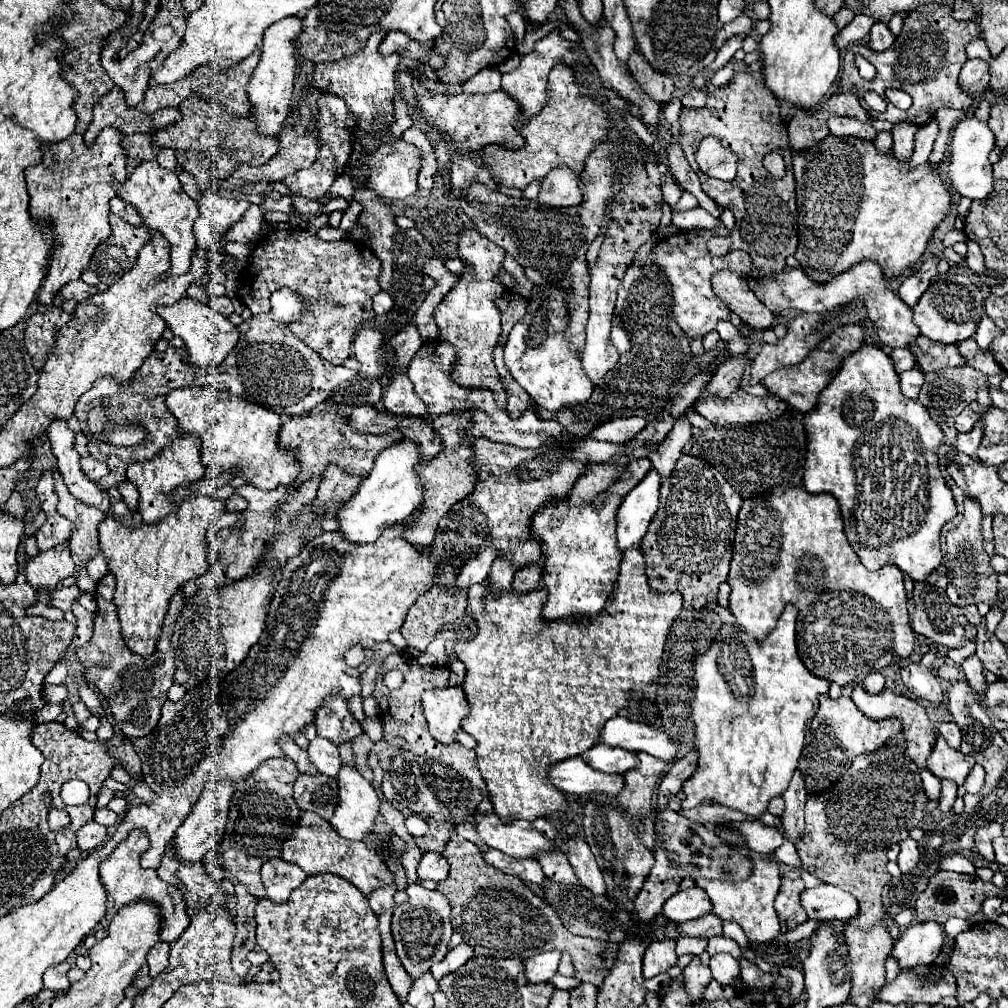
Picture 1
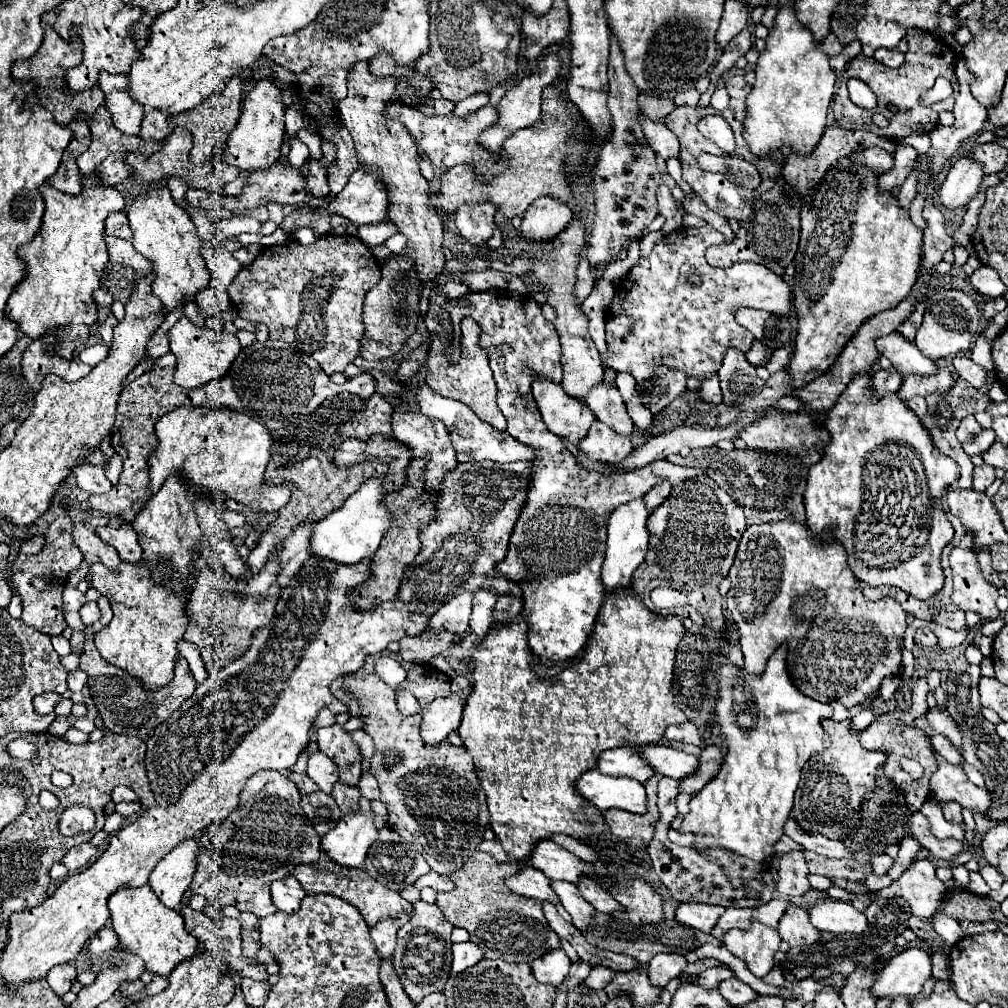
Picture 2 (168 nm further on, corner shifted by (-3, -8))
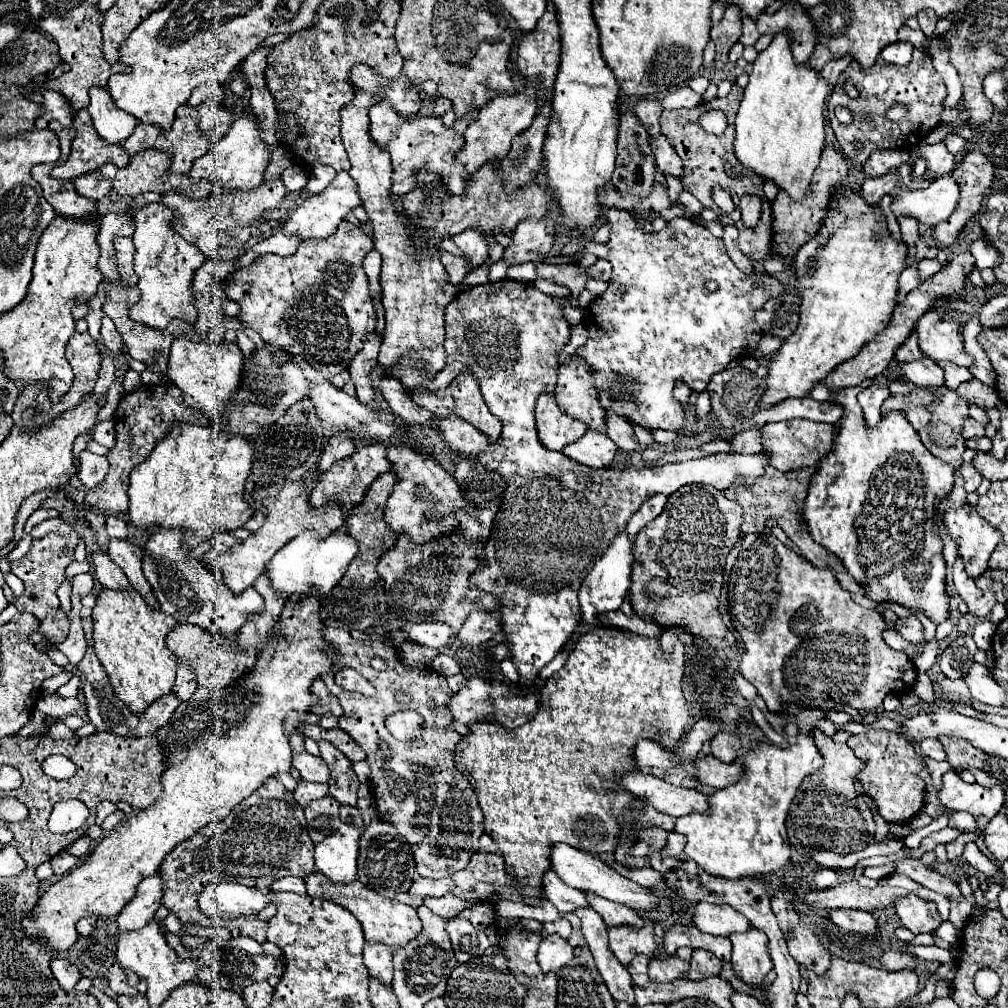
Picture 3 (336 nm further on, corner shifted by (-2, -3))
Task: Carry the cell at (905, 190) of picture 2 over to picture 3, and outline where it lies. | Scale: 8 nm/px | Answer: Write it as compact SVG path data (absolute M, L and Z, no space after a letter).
M899 218L903 242L907 246L907 266L913 266L917 260L917 238L919 238L919 224L913 218Z

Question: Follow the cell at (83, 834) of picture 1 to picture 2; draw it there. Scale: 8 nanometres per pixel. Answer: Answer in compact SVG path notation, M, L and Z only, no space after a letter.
M90 841L78 843L76 847L72 847L72 849L62 857L62 863L64 863L68 869L78 871L78 869L82 869L82 867L94 857L96 851L98 851L98 847L94 847Z

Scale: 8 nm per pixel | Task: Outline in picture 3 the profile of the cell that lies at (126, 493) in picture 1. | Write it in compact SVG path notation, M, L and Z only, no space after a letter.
M111 540L109 546L107 546L107 554L119 568L123 568L129 584L143 596L143 600L151 606L151 610L155 610L157 608L157 598L153 596L151 586L141 572L143 550L139 550L129 540Z

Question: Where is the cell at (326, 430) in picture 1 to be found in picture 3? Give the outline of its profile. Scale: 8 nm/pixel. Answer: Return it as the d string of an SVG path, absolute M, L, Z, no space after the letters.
M305 480L287 482L279 490L277 496L265 498L263 506L267 508L267 518L265 518L265 524L255 534L251 534L245 542L227 550L225 554L219 554L213 562L205 562L205 566L219 578L219 582L227 584L227 588L235 590L235 594L241 594L243 590L251 588L255 584L255 580L263 574L267 558L271 558L271 554L275 554L275 550L281 550L295 536L303 534L303 530L315 530L321 538L321 536L327 536L331 532L335 532L345 522L345 510L339 504L309 508L307 482Z

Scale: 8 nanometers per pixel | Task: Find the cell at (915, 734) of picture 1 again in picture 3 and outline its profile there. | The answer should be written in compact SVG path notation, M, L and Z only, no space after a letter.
M881 730L877 738L859 738L853 736L847 740L847 746L865 762L865 768L855 776L861 784L861 792L875 802L877 814L881 814L887 822L909 822L921 808L923 808L923 794L925 782L921 780L919 772L923 764L911 744L895 732Z

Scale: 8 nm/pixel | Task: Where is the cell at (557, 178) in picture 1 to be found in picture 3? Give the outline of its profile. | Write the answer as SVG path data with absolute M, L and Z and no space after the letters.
M549 218L523 220L511 234L511 244L505 248L503 260L509 266L523 264L527 260L543 260L553 248L555 222Z

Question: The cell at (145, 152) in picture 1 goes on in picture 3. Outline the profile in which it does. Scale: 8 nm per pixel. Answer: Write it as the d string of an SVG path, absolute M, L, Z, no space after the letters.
M99 172L83 174L83 176L75 178L73 184L75 184L75 190L81 196L85 196L85 198L89 198L93 202L99 202L101 198L105 198L109 194L109 182L105 178L101 178Z

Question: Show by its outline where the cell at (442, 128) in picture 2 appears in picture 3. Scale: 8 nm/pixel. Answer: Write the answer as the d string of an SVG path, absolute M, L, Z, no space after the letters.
M377 102L369 110L369 134L379 148L387 150L393 164L393 196L403 196L417 188L417 174L421 170L433 172L443 182L445 190L451 194L463 194L469 174L455 160L455 154L463 146L463 136L459 136L453 128L443 126L437 116L413 116L401 118L387 102Z

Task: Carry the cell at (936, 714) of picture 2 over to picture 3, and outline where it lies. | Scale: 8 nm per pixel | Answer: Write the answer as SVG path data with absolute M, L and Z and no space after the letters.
M939 738L939 742L943 744L945 752L947 752L947 762L951 764L951 768L955 770L967 770L967 768L977 768L983 772L991 772L987 770L987 754L983 754L981 750L973 748L969 742L959 740L959 738Z

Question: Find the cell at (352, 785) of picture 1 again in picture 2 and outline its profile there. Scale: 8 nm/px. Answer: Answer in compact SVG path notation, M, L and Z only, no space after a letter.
M366 797L358 801L360 809L352 817L342 817L332 831L322 837L322 851L344 867L364 867L368 847L376 841L372 803Z

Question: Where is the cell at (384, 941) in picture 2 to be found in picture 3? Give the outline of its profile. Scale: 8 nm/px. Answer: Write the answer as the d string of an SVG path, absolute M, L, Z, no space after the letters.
M365 944L363 948L365 968L369 970L371 978L391 986L393 982L393 952L385 944Z

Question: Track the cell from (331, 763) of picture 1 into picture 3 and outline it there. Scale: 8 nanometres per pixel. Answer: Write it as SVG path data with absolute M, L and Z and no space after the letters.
M307 752L293 756L291 766L301 774L303 780L307 782L327 782L329 780L329 770L327 764L323 762L323 758L319 756L311 756Z

